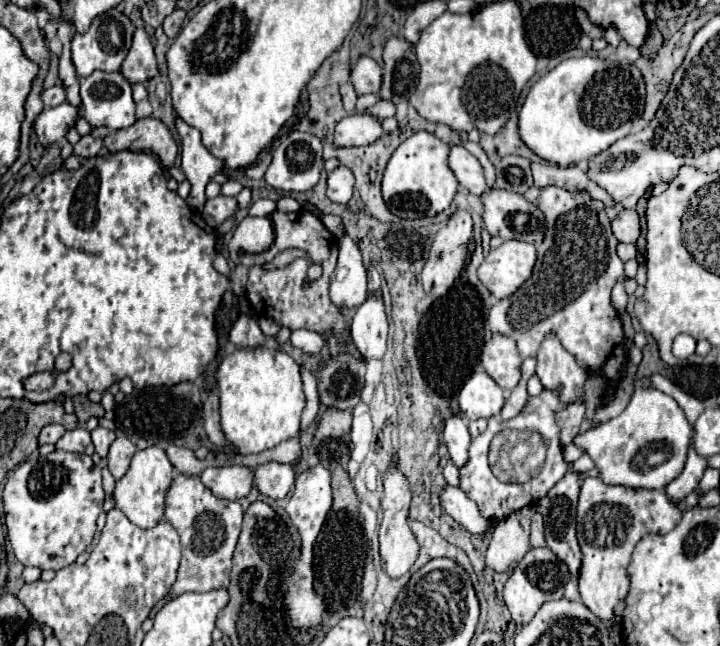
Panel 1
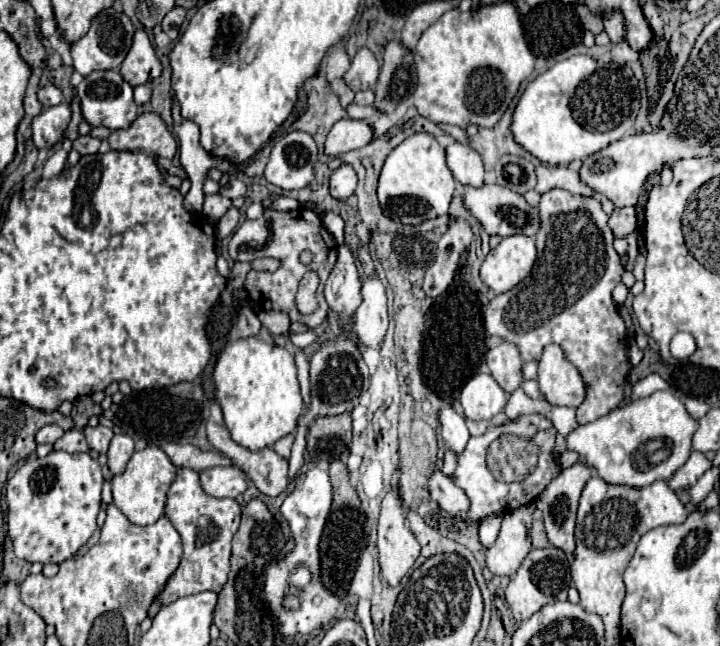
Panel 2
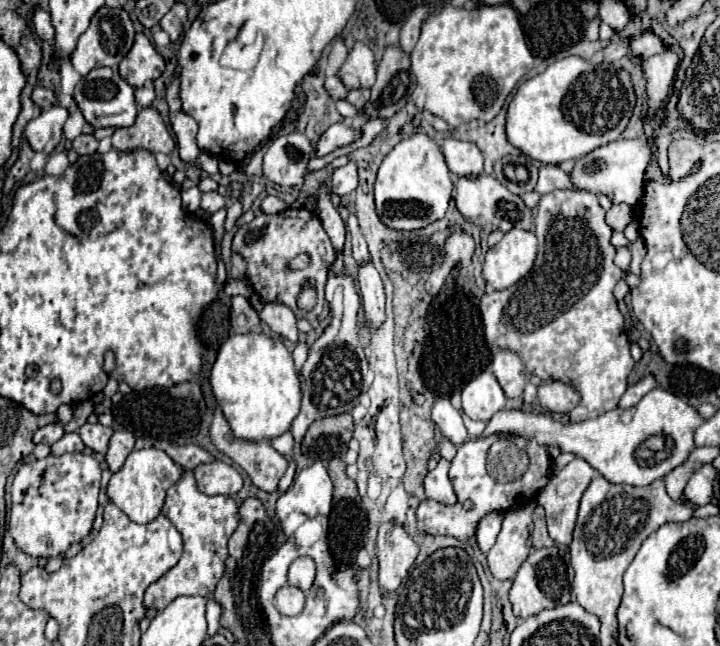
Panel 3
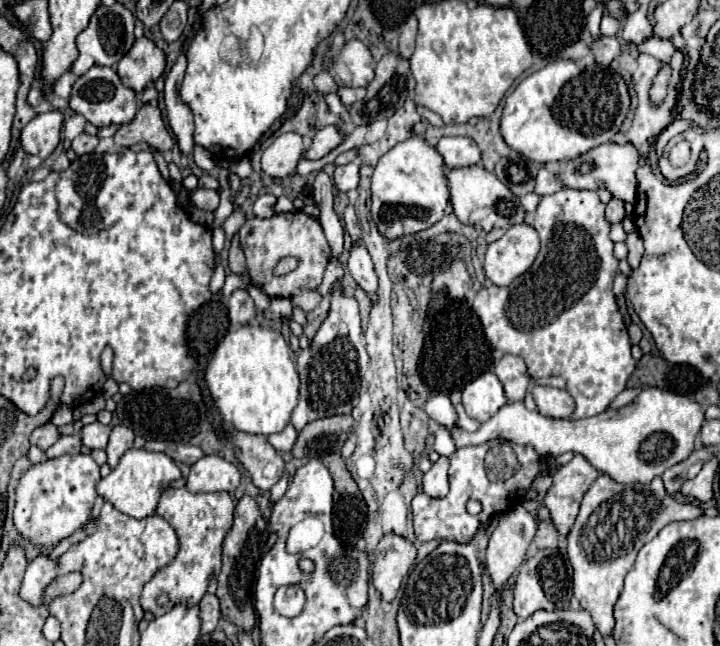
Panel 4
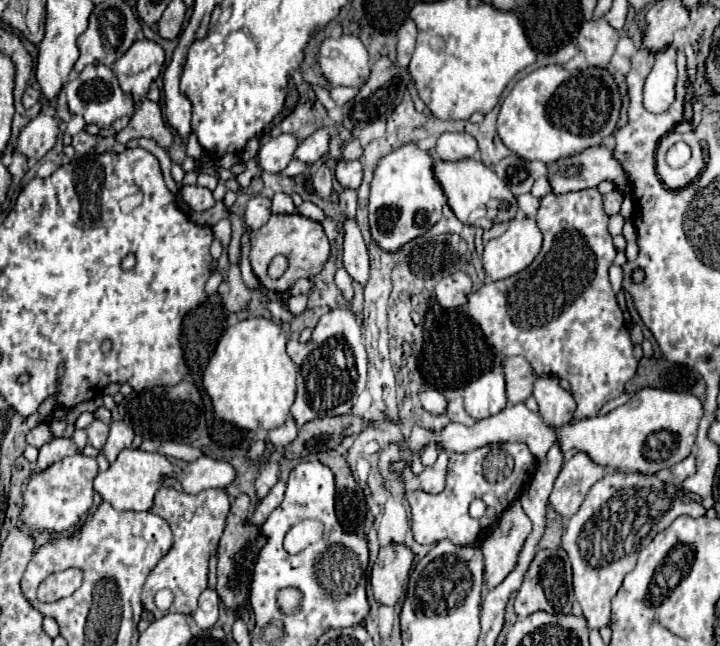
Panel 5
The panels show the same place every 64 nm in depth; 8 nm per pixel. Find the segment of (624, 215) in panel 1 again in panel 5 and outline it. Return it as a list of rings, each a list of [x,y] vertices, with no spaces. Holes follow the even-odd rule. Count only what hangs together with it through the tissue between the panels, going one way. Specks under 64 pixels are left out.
[[[612,190],[612,192],[608,192],[608,194],[604,194],[604,210],[606,210],[606,214],[616,214],[616,212],[620,212],[620,204],[622,204],[622,194],[620,194],[620,190]]]

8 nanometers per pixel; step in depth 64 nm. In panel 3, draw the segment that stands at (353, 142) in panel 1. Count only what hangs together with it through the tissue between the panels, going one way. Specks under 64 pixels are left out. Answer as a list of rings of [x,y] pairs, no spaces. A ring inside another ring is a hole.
[[[336,122],[332,124],[318,140],[316,144],[316,150],[314,150],[314,156],[326,156],[330,154],[332,150],[340,148],[340,146],[348,146],[352,140],[356,140],[360,136],[360,130],[356,128],[350,128],[342,122]]]

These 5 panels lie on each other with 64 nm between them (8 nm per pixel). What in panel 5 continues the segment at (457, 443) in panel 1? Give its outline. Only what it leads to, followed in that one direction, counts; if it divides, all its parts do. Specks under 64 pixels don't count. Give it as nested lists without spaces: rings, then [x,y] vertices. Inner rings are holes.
[[[426,388],[426,390],[420,390],[418,392],[418,398],[420,398],[420,404],[432,412],[432,414],[442,414],[446,412],[446,398],[434,390],[434,388]]]

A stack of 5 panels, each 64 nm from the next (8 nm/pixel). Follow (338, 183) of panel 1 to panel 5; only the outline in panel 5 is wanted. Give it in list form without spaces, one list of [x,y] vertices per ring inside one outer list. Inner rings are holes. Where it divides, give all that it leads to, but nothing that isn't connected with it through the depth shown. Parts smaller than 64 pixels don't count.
[[[340,160],[336,166],[336,178],[344,188],[358,188],[362,184],[362,162],[360,160]]]

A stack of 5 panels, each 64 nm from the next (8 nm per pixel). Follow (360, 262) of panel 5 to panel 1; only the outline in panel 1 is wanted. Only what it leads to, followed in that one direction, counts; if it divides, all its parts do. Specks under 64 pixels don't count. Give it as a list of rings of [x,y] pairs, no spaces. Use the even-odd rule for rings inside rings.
[[[368,292],[366,302],[356,310],[350,334],[364,358],[382,358],[386,352],[388,318],[384,312],[382,292]]]

